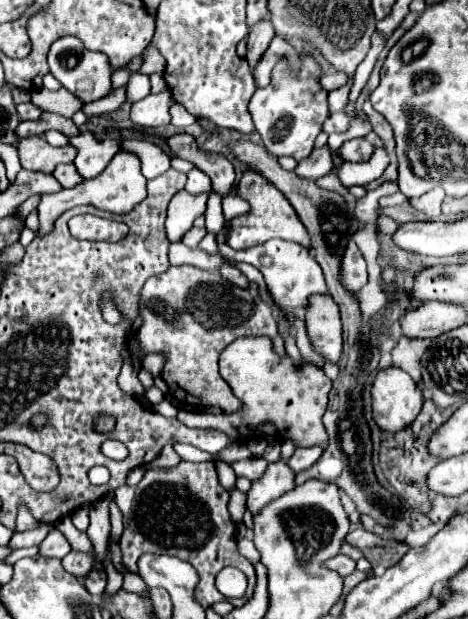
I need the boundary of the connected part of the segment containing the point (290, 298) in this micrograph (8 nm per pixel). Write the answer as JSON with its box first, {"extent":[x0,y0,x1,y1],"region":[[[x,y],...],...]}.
{"extent":[218,240,328,314],"region":[[[268,240],[256,248],[246,248],[246,250],[232,250],[230,246],[226,246],[226,242],[218,242],[218,248],[224,258],[230,258],[234,262],[246,262],[258,268],[264,276],[266,288],[274,304],[286,314],[288,310],[306,308],[308,298],[312,294],[328,294],[320,264],[308,254],[308,250],[304,250],[304,246],[296,246],[294,242],[288,240]]]}

